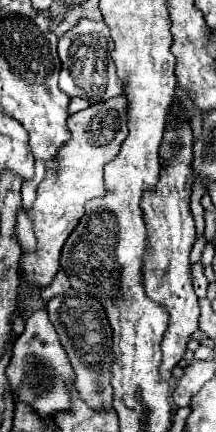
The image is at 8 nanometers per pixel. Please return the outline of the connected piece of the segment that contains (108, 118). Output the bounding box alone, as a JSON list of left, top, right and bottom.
[21,95,127,287]

